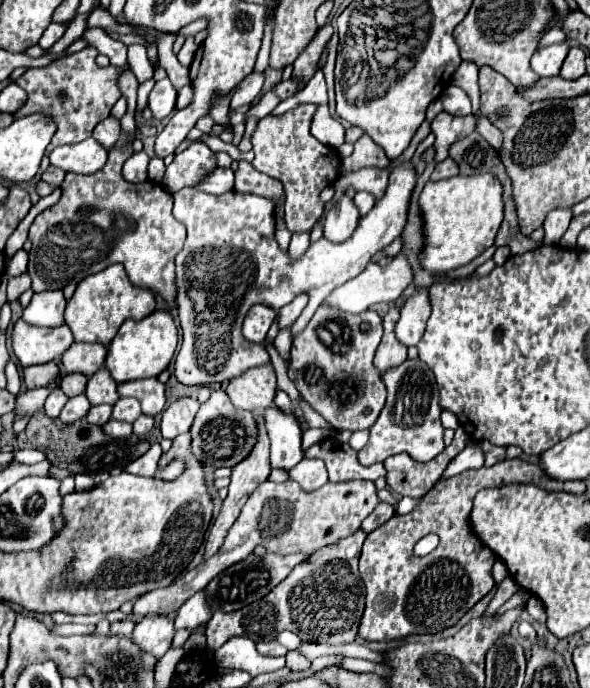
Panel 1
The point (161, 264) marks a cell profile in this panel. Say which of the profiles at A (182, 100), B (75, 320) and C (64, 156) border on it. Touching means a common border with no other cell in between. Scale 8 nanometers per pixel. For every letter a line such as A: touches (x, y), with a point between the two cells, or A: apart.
A: apart
B: touches (132, 283)
C: touches (92, 173)

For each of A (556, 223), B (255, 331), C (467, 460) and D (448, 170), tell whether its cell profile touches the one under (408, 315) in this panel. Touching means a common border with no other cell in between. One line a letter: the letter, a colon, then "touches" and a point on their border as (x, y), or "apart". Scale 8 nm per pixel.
A: apart
B: apart
C: apart
D: apart

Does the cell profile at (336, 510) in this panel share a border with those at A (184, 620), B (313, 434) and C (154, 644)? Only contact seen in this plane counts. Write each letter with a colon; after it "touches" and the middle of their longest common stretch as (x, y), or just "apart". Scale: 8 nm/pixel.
A: touches (187, 598)
B: apart
C: touches (152, 614)

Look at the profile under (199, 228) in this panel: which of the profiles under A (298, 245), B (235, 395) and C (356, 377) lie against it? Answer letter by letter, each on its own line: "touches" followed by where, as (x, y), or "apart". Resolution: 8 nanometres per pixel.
A: touches (300, 257)
B: touches (248, 369)
C: touches (308, 321)

